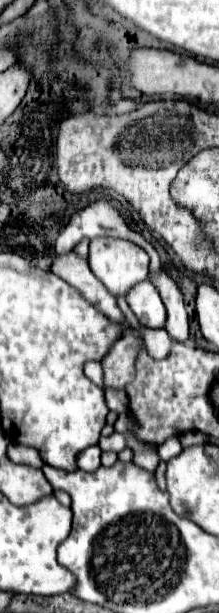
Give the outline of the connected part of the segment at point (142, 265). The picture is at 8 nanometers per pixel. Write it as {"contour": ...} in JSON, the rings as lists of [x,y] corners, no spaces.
{"contour":[[[97,238],[89,246],[89,268],[117,298],[147,280],[149,256],[129,240]]]}

